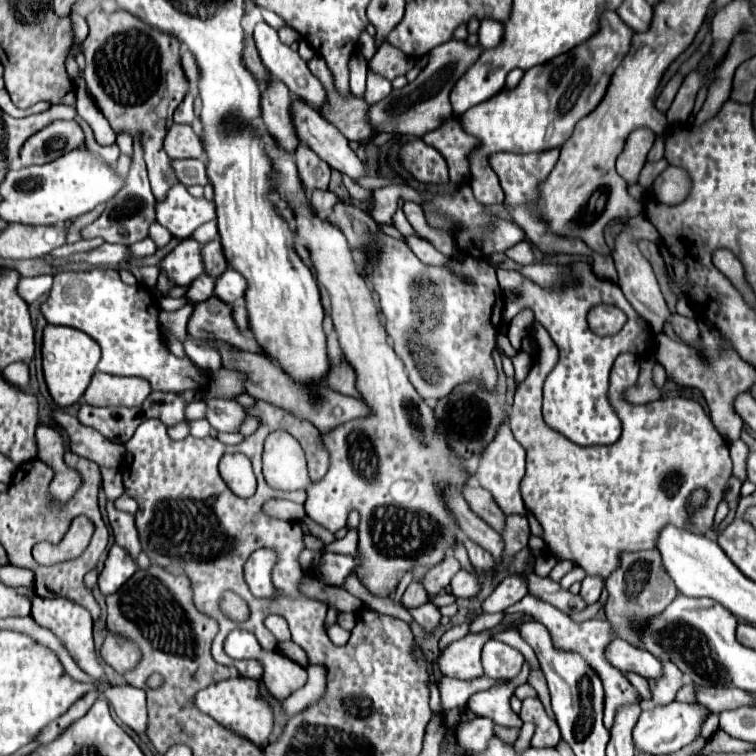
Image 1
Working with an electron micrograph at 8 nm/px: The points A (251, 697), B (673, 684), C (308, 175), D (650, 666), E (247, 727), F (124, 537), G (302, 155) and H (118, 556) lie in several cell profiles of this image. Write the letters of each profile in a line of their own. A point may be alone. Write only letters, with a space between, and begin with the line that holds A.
A E
B
C G
D
F
H

